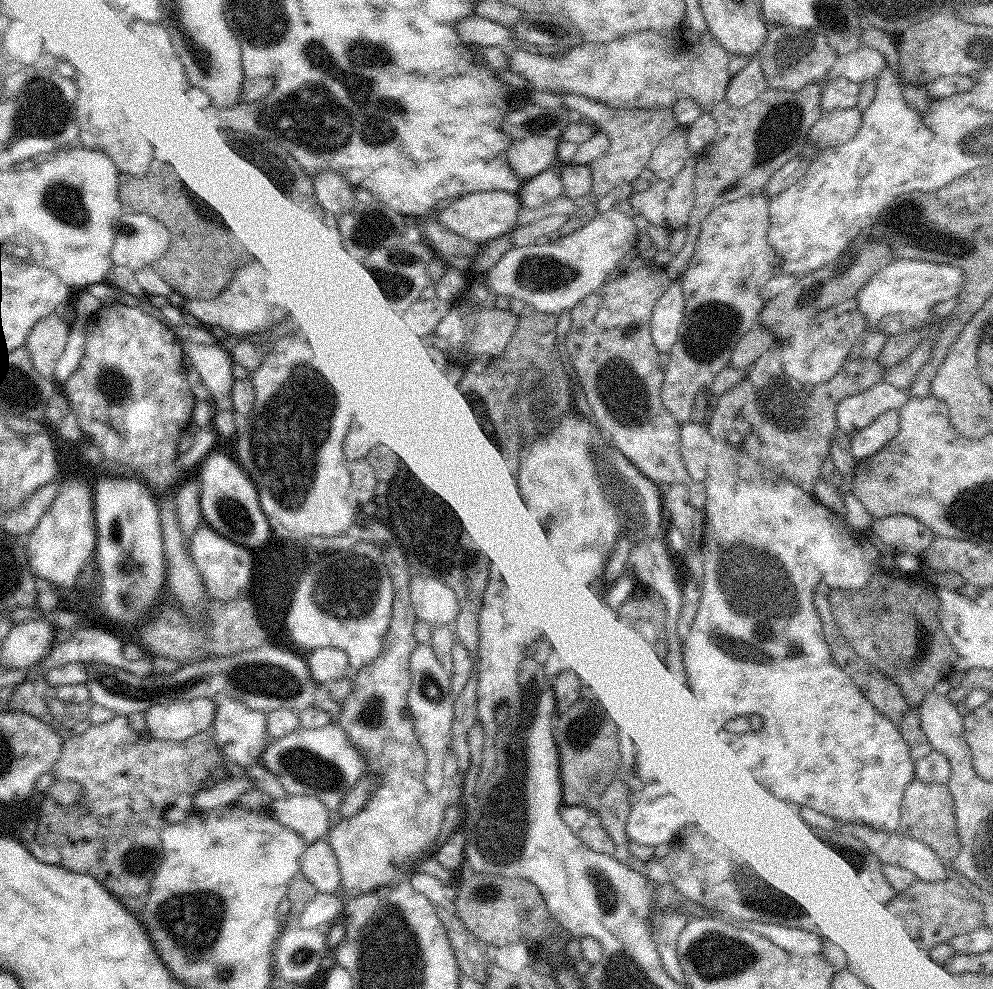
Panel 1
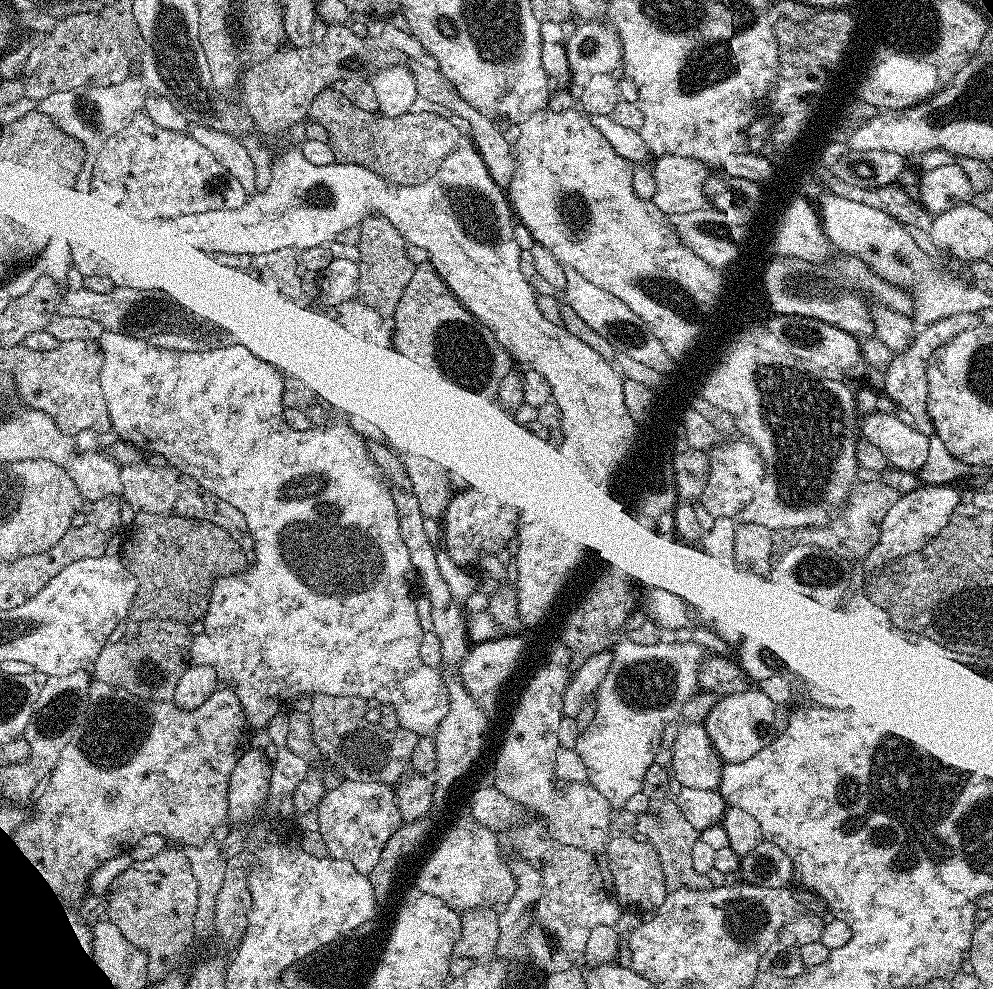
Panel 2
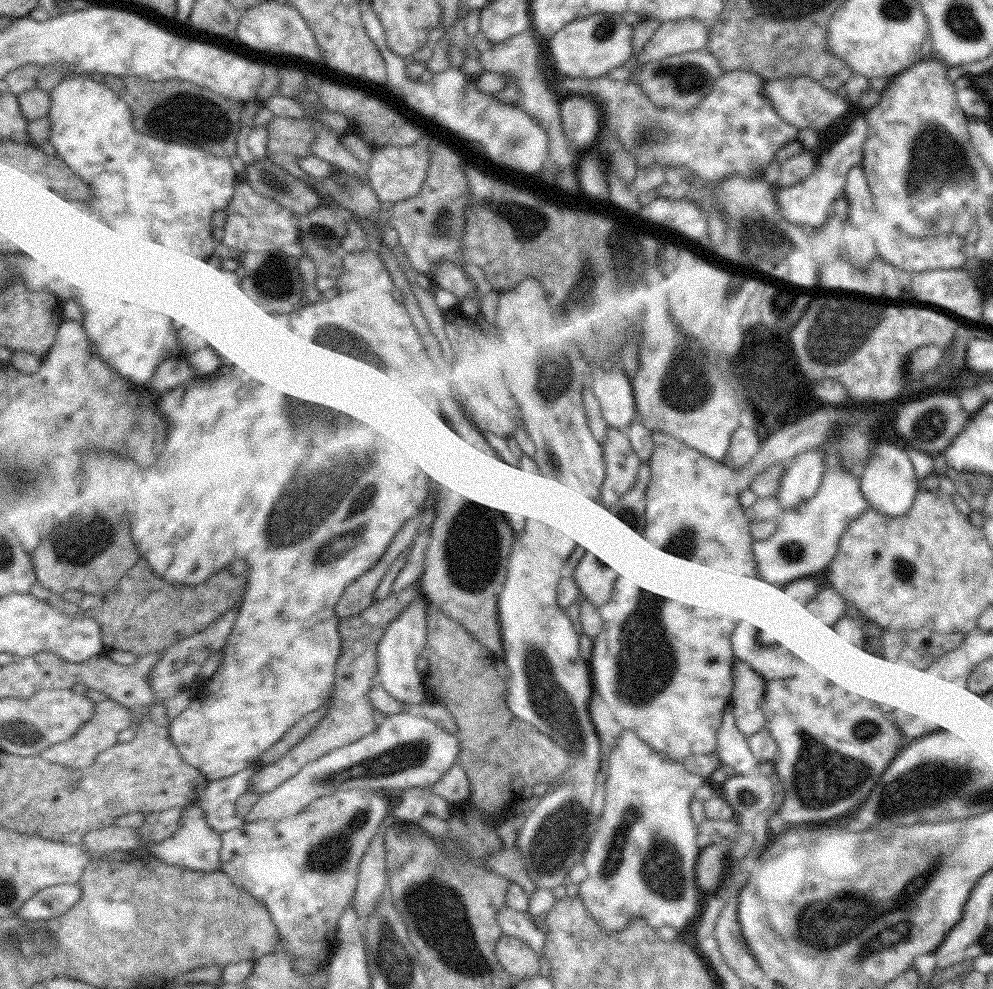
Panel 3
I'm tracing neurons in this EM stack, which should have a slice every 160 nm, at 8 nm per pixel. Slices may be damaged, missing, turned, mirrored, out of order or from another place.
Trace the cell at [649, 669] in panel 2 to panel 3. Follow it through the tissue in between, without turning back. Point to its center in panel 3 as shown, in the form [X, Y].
[444, 112]

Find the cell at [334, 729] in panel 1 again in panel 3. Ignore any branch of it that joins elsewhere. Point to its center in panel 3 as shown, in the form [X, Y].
[804, 539]

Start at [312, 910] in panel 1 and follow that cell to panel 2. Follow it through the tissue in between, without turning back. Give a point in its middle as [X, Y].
[599, 96]

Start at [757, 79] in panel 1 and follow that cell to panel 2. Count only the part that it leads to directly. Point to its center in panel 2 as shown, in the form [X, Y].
[602, 947]

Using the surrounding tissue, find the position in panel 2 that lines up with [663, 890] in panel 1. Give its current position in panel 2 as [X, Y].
[289, 230]

